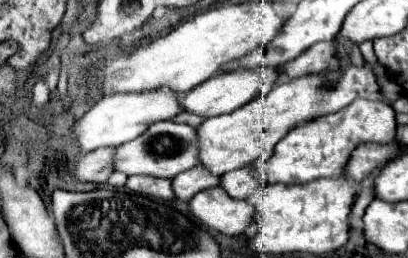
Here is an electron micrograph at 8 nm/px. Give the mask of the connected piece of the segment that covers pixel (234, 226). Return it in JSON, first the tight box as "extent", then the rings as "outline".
{"extent":[190,187,252,235],"outline":[[[212,187],[196,193],[190,199],[190,211],[206,227],[224,233],[224,235],[242,235],[244,229],[252,223],[252,203],[228,197],[224,189]]]}

